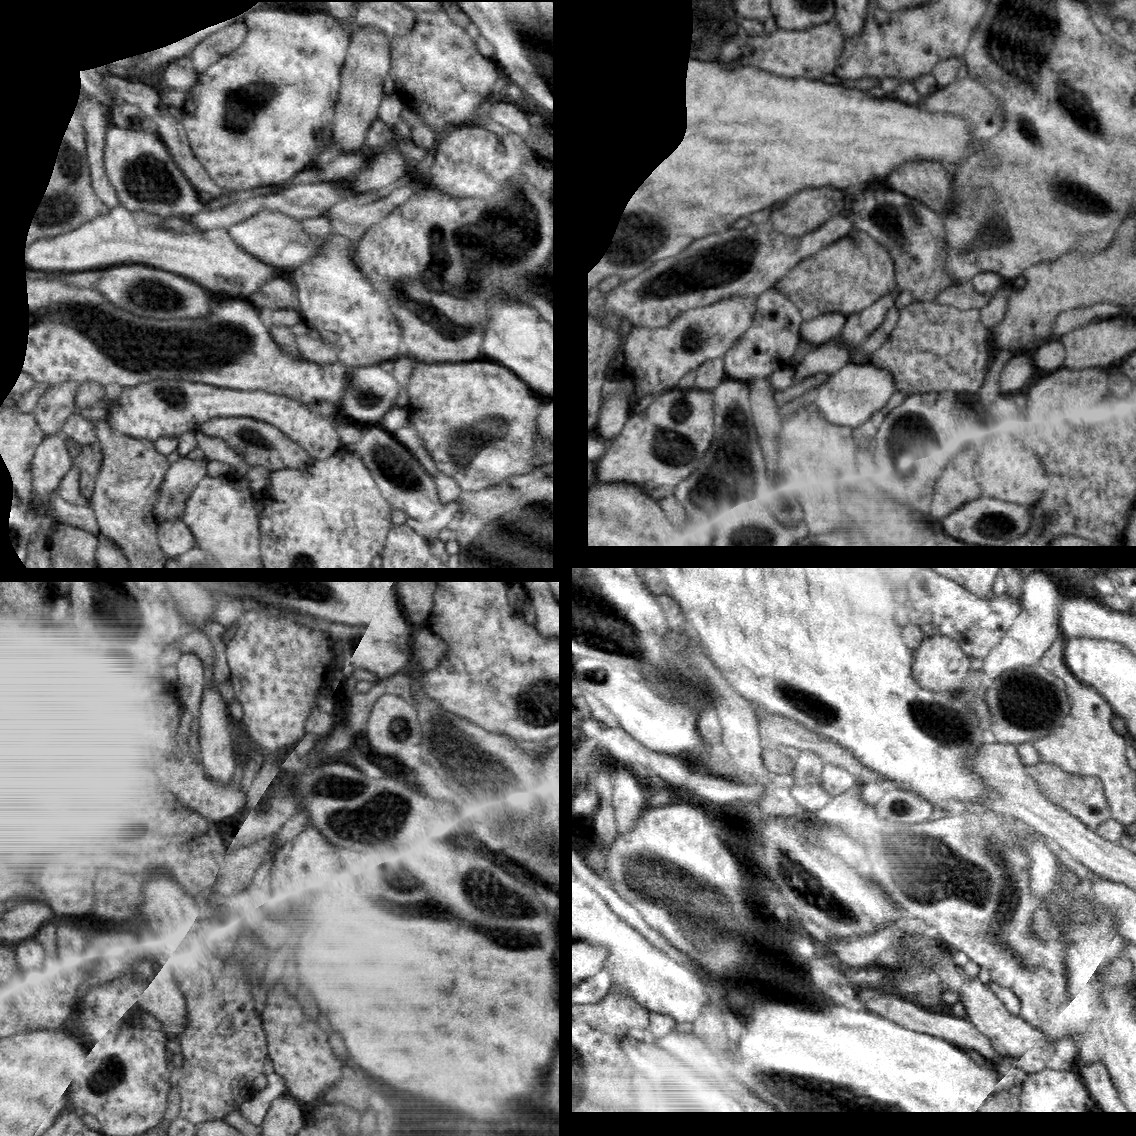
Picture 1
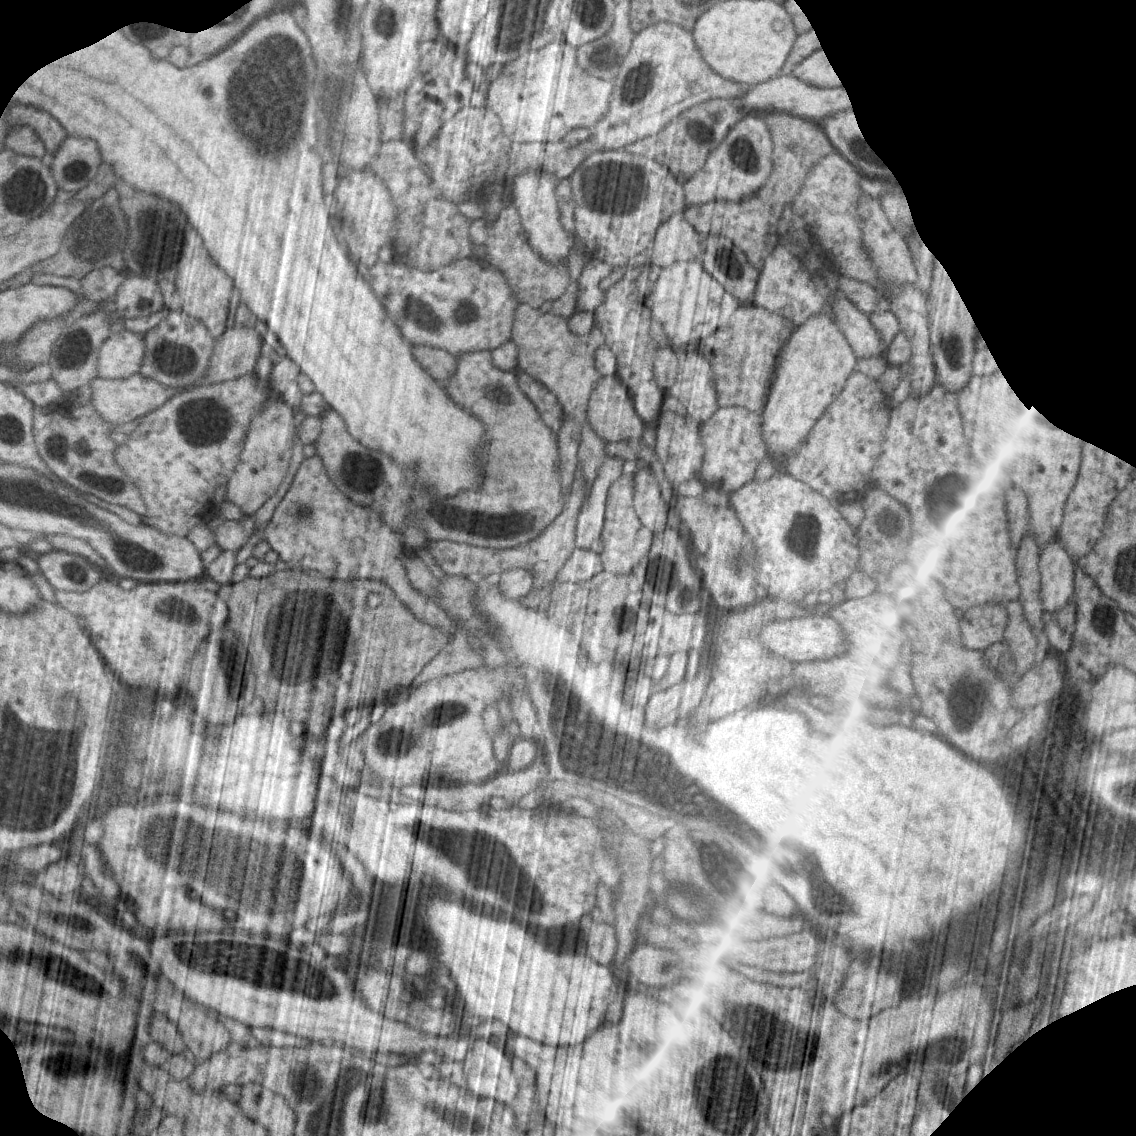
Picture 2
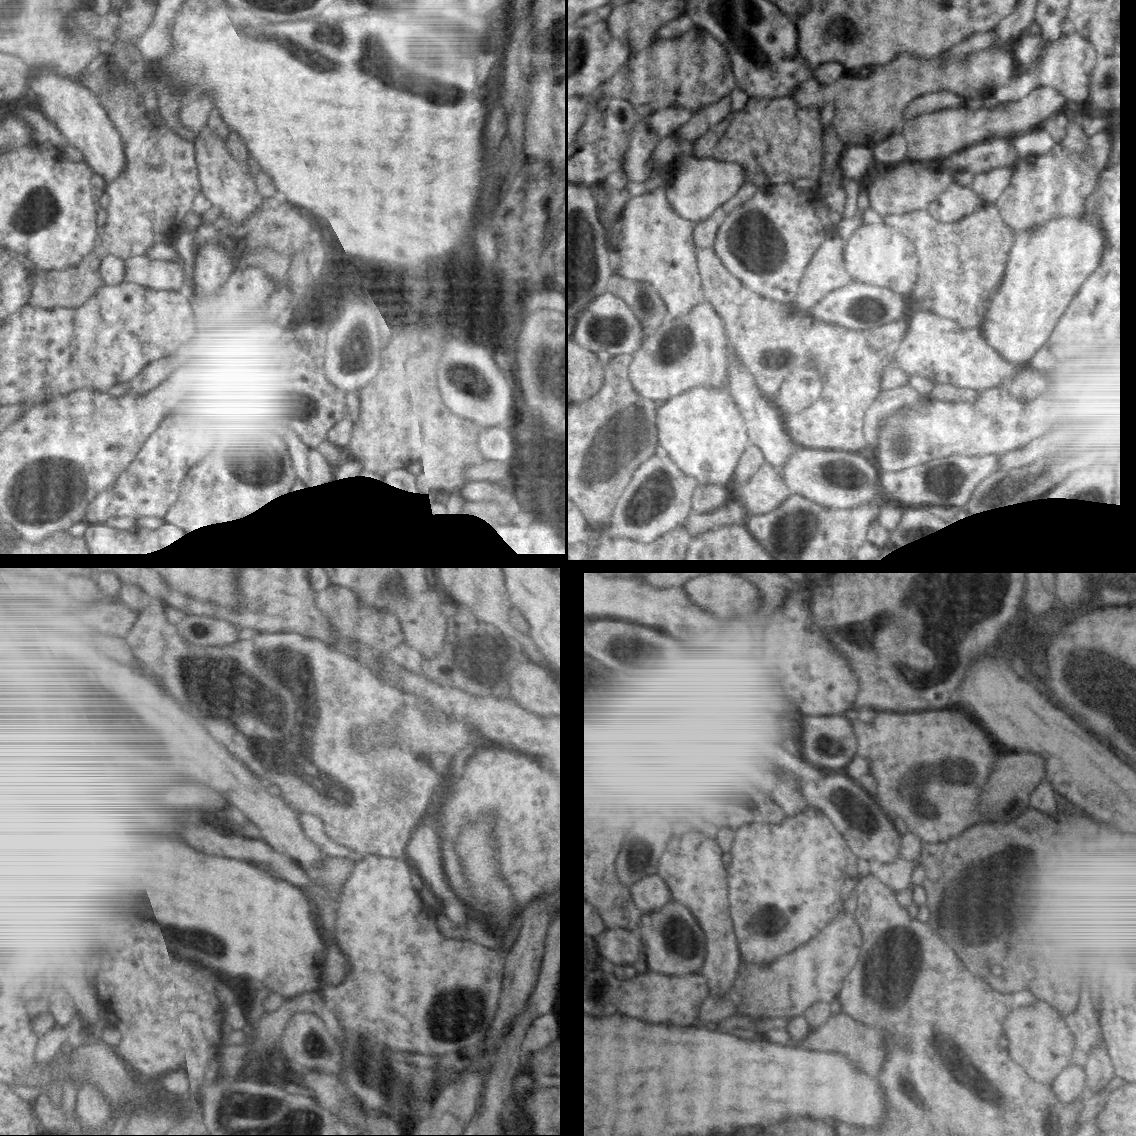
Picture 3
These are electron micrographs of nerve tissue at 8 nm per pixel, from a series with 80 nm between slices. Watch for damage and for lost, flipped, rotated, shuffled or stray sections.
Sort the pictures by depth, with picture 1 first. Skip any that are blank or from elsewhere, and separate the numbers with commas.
1, 3, 2

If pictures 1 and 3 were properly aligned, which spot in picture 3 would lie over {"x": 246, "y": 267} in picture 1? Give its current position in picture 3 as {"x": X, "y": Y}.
{"x": 711, "y": 620}

